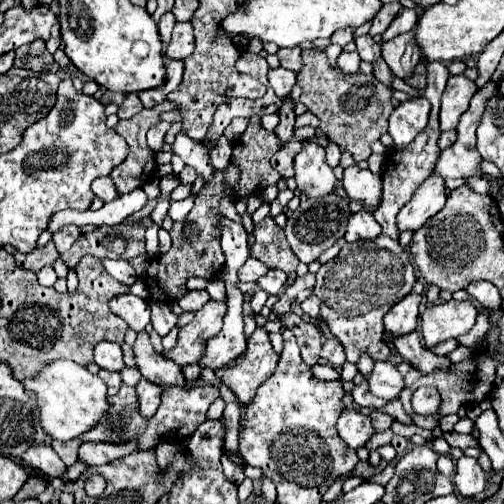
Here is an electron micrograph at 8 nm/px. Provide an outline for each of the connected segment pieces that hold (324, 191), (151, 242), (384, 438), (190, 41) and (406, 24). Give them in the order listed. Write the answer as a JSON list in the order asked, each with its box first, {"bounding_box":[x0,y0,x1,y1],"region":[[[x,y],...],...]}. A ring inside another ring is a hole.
[{"bounding_box":[294,141,336,199],"region":[[[304,141],[300,153],[294,157],[294,179],[302,193],[312,199],[332,193],[336,177],[326,163],[326,151],[314,141]]]},{"bounding_box":[146,223,158,259],"region":[[[152,223],[148,229],[146,229],[146,253],[150,259],[156,259],[158,257],[158,225]]]},{"bounding_box":[366,429,394,451],"region":[[[388,429],[388,431],[382,431],[382,433],[376,433],[368,443],[366,443],[366,449],[370,449],[370,451],[374,451],[374,449],[378,449],[378,447],[382,447],[382,445],[388,445],[390,441],[392,441],[392,437],[394,437],[394,433],[392,433],[392,429]]]},{"bounding_box":[166,23,194,59],"region":[[[176,23],[172,31],[172,41],[166,47],[166,55],[170,59],[186,59],[194,53],[194,35],[192,23]]]},{"bounding_box":[382,7,418,41],"region":[[[402,7],[402,9],[400,9],[400,13],[396,15],[396,21],[392,21],[392,25],[384,31],[382,41],[390,41],[390,39],[394,39],[396,35],[400,35],[400,33],[406,33],[406,31],[414,29],[414,27],[416,27],[416,17],[418,17],[416,9]]]}]

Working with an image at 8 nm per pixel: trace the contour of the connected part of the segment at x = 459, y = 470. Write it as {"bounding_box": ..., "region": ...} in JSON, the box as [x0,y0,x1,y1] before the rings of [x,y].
{"bounding_box":[454,457,486,497],"region":[[[460,457],[456,463],[454,485],[462,497],[474,497],[486,487],[486,473],[480,469],[476,459]]]}

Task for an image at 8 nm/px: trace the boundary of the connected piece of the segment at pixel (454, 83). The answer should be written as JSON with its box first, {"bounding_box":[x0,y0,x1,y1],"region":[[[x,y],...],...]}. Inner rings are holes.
{"bounding_box":[440,75,476,131],"region":[[[454,75],[448,79],[448,85],[442,93],[442,107],[440,107],[440,131],[450,131],[458,127],[458,121],[468,109],[472,95],[476,93],[474,81],[466,79],[464,75]]]}

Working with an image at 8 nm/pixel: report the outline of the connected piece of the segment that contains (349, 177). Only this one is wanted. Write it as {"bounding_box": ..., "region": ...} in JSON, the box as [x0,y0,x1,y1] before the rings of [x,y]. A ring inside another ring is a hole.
{"bounding_box":[342,165,382,211],"region":[[[356,165],[344,169],[342,181],[348,197],[352,201],[362,201],[364,211],[376,211],[382,201],[382,177],[374,175],[368,169],[360,169]]]}

